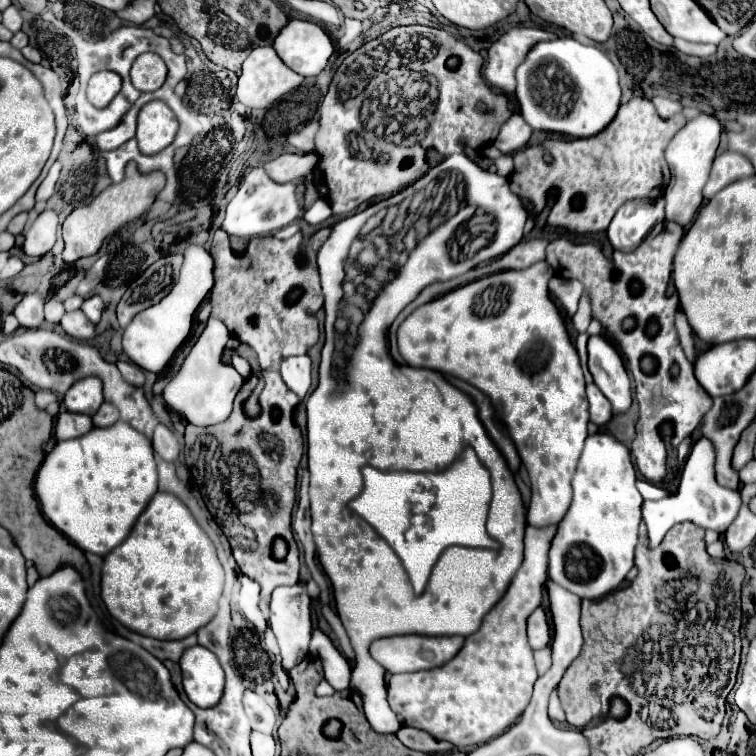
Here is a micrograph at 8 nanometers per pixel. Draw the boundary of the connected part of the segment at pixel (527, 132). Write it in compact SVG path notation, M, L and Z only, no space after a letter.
M513 113L509 120L501 127L499 135L493 145L503 153L514 153L523 149L531 138L531 128L525 124L523 116Z

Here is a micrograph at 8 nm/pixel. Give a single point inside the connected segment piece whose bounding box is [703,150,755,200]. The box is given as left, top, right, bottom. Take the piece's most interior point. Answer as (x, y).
(730, 166)

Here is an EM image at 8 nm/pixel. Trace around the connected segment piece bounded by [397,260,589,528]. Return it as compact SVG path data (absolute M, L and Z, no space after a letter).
M543 260L525 270L507 270L465 284L417 308L397 330L399 354L413 368L429 368L459 378L503 406L503 422L531 478L531 506L527 520L543 528L563 520L571 504L571 478L587 438L589 404L583 398L583 370L563 318L549 298L547 282L553 268Z

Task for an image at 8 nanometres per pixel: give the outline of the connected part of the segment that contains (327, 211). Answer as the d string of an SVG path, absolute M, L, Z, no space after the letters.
M319 200L319 202L315 202L305 214L303 214L303 218L309 222L309 224L321 224L321 222L325 222L329 216L331 216L333 212L331 212L331 206L329 206L329 202L325 202L325 200Z

